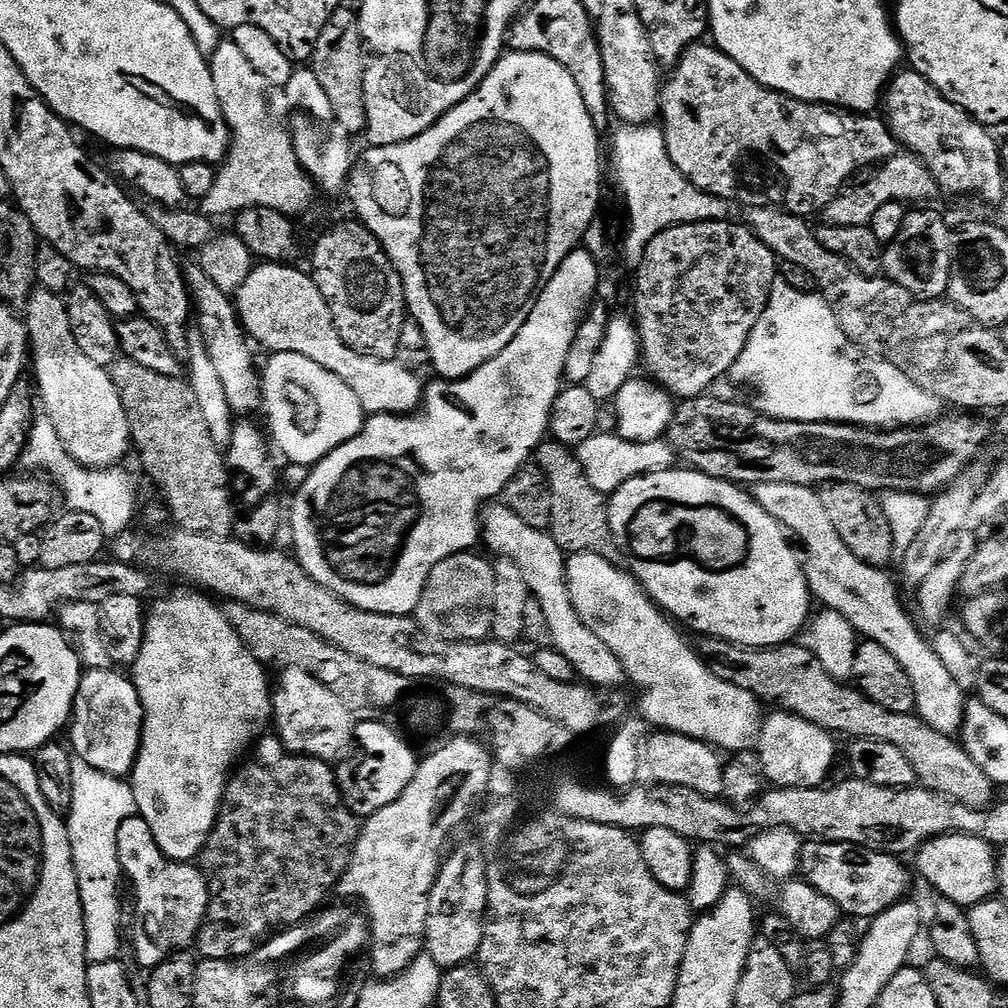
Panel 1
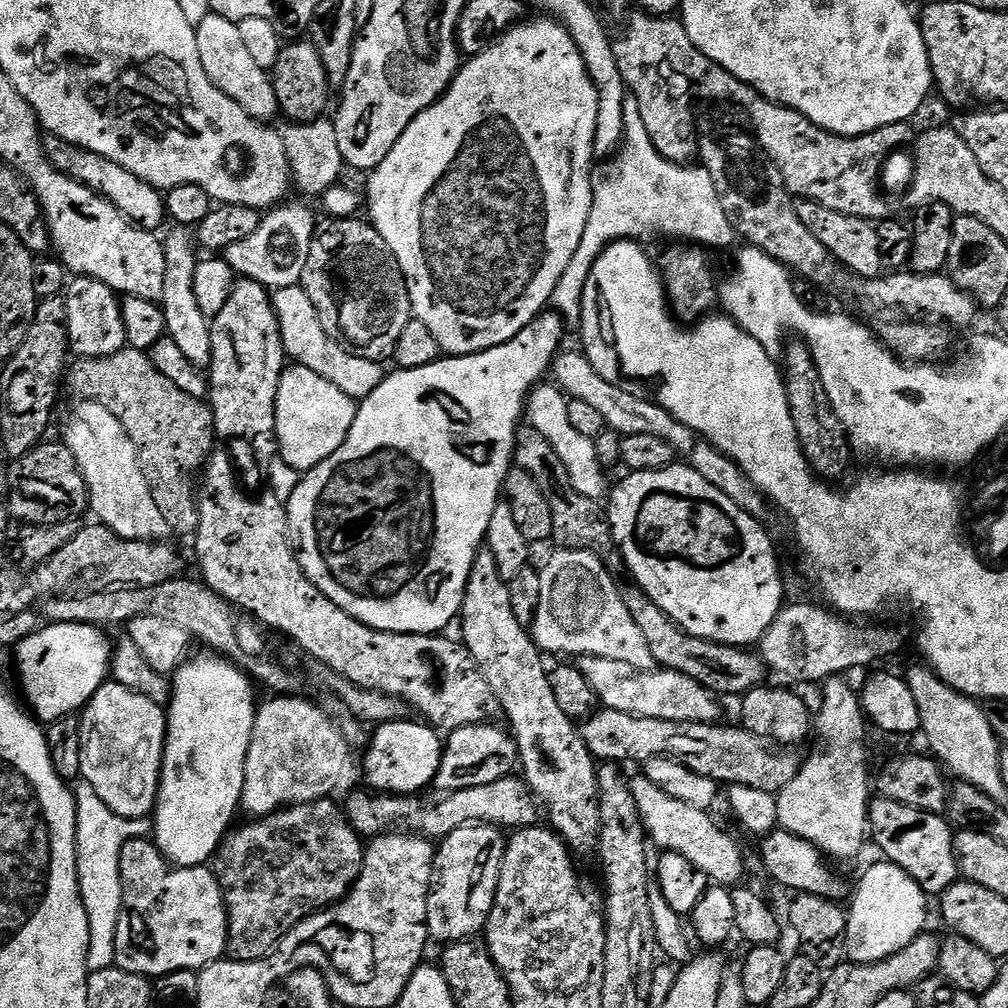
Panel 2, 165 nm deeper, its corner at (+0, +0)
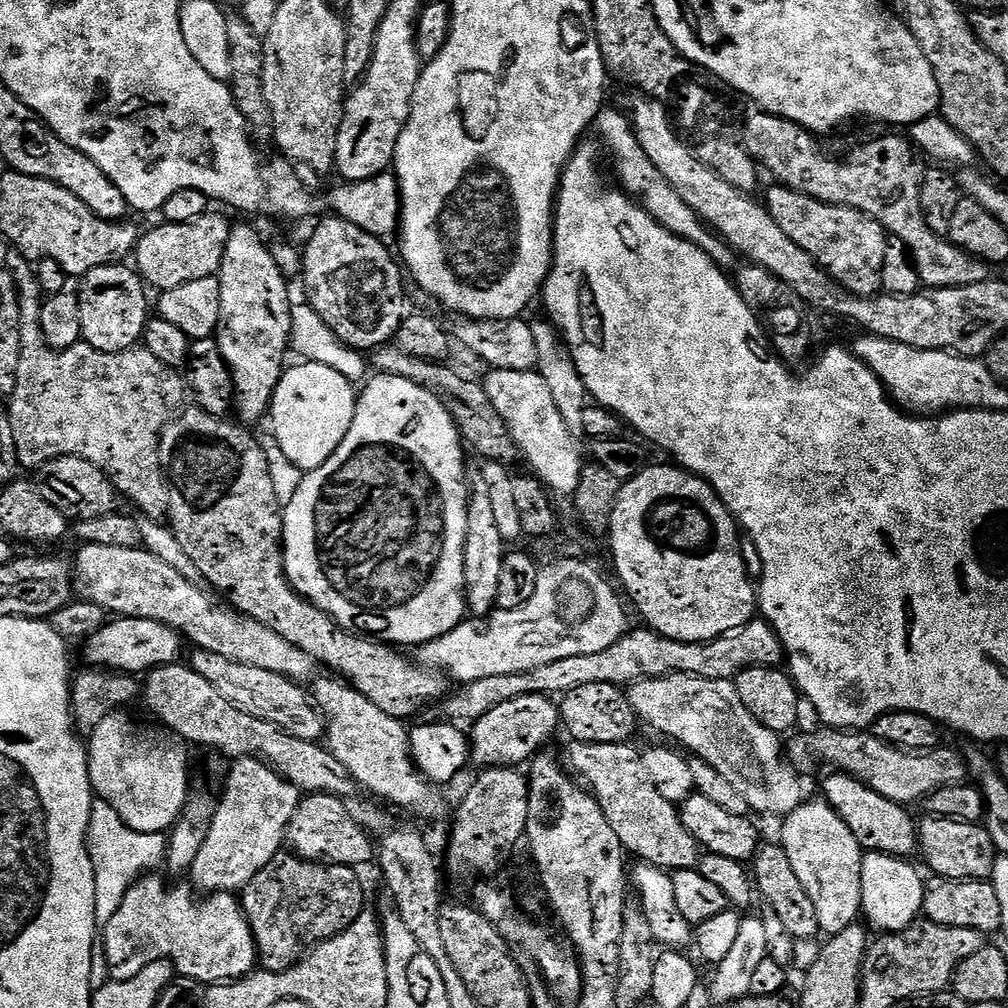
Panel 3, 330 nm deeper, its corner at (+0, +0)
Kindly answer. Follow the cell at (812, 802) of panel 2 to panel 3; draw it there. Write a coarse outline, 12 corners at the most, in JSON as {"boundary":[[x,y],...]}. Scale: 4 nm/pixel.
{"boundary":[[823,798],[779,843],[825,937],[857,923],[865,849]]}

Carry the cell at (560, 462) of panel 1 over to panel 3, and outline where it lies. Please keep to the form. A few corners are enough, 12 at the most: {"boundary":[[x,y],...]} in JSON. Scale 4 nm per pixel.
{"boundary":[[395,346],[379,375],[416,380],[447,406],[481,461],[513,463],[512,435],[483,383]]}

